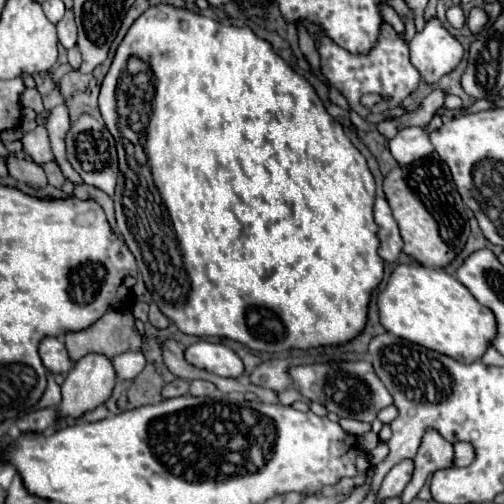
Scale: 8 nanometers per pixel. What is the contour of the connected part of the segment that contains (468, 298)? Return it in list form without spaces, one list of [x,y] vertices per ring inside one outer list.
[[[397,264],[391,272],[385,290],[377,296],[379,322],[381,326],[395,334],[403,336],[403,340],[411,340],[413,344],[423,344],[435,352],[443,352],[459,362],[475,362],[483,356],[483,352],[491,346],[491,338],[495,336],[495,316],[489,308],[481,306],[471,292],[459,284],[459,280],[447,274],[441,268],[427,268],[421,264]]]

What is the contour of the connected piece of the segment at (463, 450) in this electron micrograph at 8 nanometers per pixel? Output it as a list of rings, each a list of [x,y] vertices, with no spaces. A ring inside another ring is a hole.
[[[457,442],[455,446],[453,446],[453,450],[455,450],[455,460],[453,460],[453,466],[469,466],[473,460],[475,460],[475,450],[473,450],[473,446],[471,444],[467,444],[467,442]]]

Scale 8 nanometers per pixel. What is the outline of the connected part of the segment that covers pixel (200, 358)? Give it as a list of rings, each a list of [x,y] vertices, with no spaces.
[[[199,340],[185,350],[185,360],[197,368],[225,378],[239,378],[243,374],[241,358],[227,346]]]

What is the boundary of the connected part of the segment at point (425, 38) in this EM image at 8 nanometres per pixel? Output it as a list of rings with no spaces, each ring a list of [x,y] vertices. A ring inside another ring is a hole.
[[[439,18],[427,20],[423,30],[413,36],[409,48],[411,64],[421,72],[425,82],[437,82],[457,68],[463,58],[463,46],[449,34]]]

